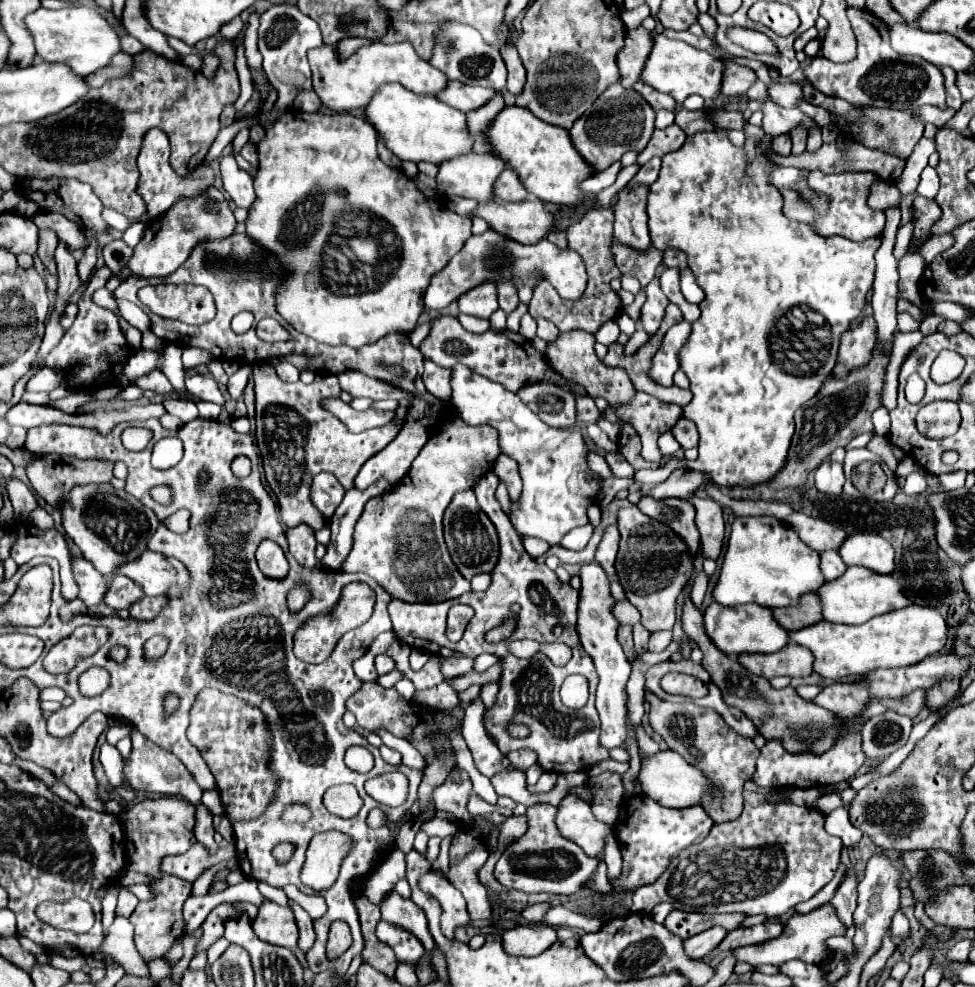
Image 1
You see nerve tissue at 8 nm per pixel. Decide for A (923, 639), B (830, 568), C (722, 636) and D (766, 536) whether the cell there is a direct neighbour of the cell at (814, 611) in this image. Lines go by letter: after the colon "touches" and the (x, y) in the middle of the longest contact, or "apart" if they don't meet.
A: touches (805, 626)
B: apart
C: touches (776, 621)
D: touches (795, 603)

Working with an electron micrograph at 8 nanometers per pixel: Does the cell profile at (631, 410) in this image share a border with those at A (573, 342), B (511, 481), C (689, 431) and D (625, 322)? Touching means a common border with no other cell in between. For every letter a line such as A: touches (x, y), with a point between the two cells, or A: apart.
A: touches (629, 399)
B: apart
C: touches (675, 422)
D: apart

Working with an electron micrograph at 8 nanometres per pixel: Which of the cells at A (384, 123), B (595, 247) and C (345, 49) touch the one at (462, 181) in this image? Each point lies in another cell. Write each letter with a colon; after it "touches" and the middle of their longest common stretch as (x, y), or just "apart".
A: touches (455, 157)
B: apart
C: apart

